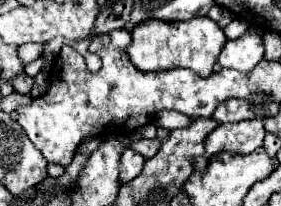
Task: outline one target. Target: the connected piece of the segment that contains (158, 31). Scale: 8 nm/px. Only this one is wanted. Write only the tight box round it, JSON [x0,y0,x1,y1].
[127,16,227,78]

